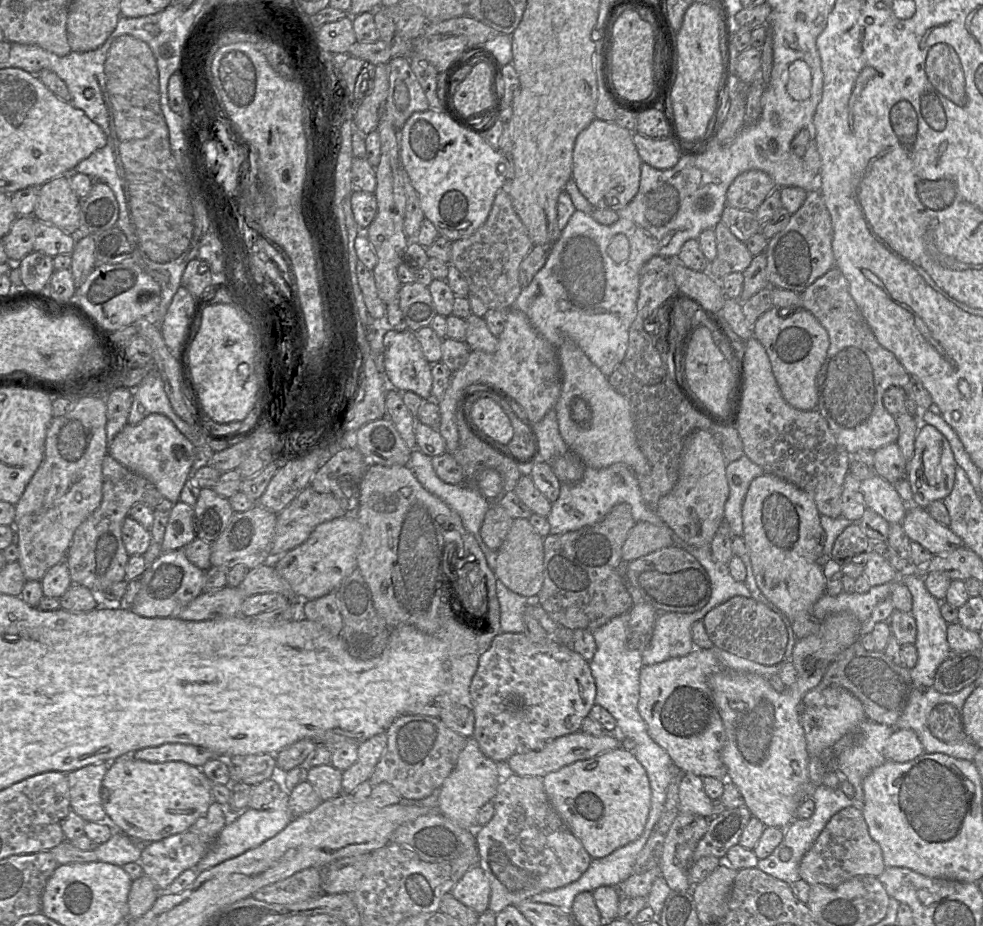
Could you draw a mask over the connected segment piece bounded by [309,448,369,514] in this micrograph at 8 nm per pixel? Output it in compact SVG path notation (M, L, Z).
M346 448L332 456L310 482L318 493L331 493L346 514L354 514L359 505L360 483L368 465L357 448Z

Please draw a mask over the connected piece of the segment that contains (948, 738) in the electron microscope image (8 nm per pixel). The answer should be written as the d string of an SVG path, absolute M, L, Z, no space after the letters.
M938 704L928 716L928 727L937 739L945 743L959 743L967 739L961 712L951 704Z

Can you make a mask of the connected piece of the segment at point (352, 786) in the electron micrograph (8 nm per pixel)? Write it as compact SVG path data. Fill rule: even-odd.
M380 733L358 745L356 762L343 771L342 792L352 794L356 788L370 779L387 748L387 734Z

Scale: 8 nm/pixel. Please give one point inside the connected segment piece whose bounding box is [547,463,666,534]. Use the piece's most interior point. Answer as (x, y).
(585, 503)

